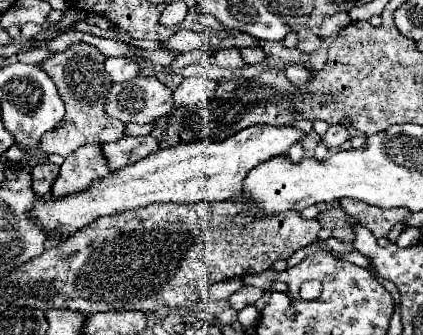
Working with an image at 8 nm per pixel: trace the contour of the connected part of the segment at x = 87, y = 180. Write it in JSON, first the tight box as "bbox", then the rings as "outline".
{"bbox":[51,145,109,199],"outline":[[[87,145],[71,153],[63,165],[61,171],[53,183],[51,197],[61,199],[71,193],[81,193],[91,187],[95,179],[109,177],[109,169],[105,165],[105,159],[101,157],[99,145]]]}

